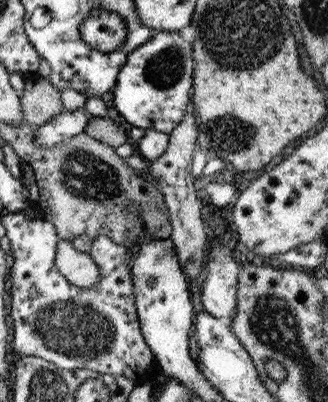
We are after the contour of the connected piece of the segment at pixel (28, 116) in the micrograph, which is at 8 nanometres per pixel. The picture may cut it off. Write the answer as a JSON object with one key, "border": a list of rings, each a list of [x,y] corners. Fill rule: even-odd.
{"border":[[[44,78],[36,82],[27,82],[18,100],[22,120],[37,127],[63,110],[59,90]]]}

